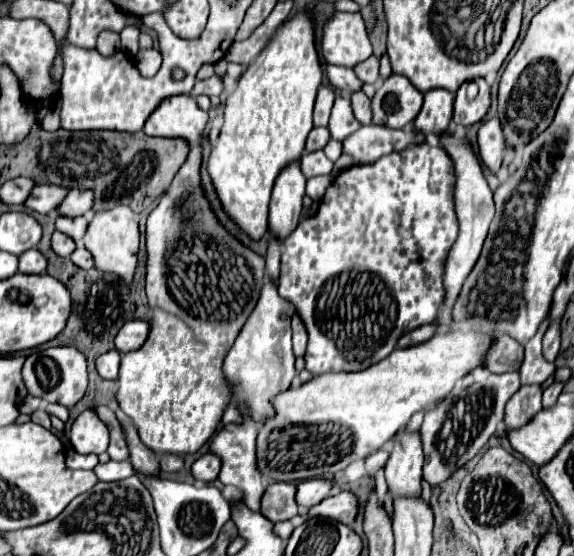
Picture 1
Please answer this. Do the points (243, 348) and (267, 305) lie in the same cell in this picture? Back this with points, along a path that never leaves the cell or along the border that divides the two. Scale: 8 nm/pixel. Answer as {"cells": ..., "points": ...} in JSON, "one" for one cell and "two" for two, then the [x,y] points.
{"cells":"one","points":[[243,347]]}

